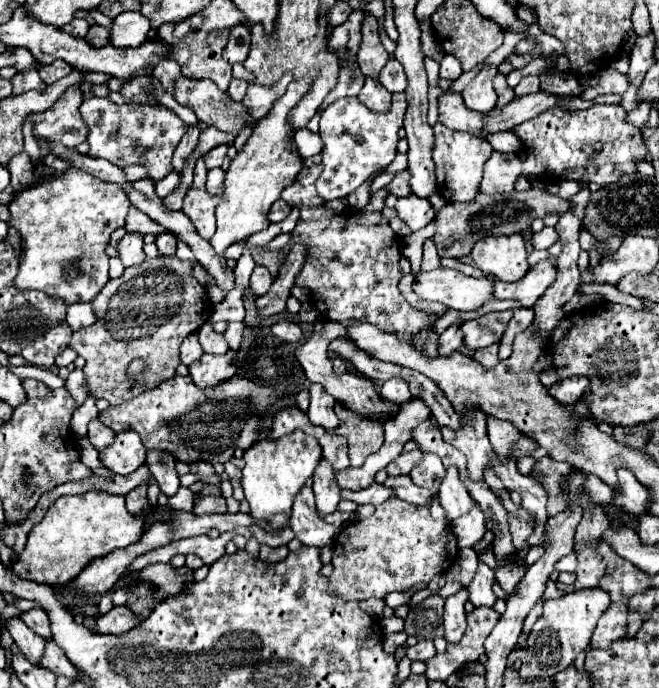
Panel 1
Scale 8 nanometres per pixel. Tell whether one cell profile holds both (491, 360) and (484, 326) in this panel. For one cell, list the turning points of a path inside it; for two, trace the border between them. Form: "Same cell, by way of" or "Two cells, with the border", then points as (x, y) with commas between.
Two cells, with the border (474, 352), (476, 352), (476, 350), (481, 350), (482, 348), (487, 348), (492, 344), (498, 343)

